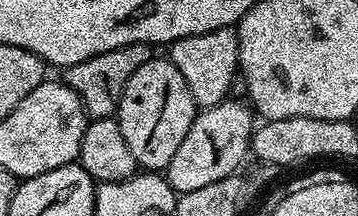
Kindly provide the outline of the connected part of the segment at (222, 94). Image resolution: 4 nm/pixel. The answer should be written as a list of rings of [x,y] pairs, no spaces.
[[[234,28],[218,29],[201,35],[189,35],[169,46],[169,59],[181,71],[185,84],[189,86],[189,95],[193,95],[200,110],[213,107],[228,100],[231,84],[237,81],[239,73],[239,34]]]

